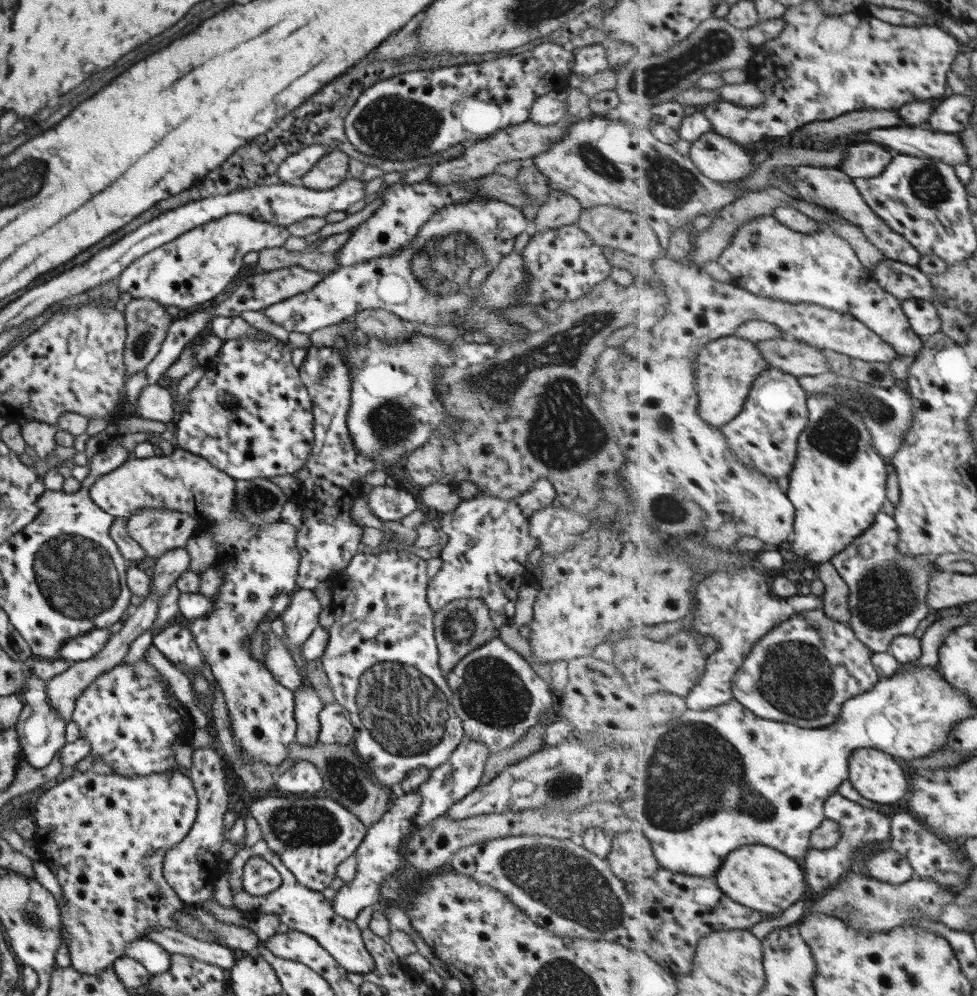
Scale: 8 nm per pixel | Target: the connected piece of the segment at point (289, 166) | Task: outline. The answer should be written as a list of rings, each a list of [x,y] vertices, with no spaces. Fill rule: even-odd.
[[[311,144],[303,150],[294,152],[278,164],[275,176],[285,184],[297,183],[327,151],[328,148],[323,148],[320,144]]]

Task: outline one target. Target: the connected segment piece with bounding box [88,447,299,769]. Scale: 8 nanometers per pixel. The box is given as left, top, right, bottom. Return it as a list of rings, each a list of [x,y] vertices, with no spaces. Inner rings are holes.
[[[174,447],[171,453],[164,457],[153,455],[146,458],[128,458],[115,470],[97,478],[89,487],[88,495],[95,506],[113,517],[127,519],[138,508],[174,510],[193,515],[197,520],[197,527],[193,534],[208,532],[212,534],[216,546],[215,564],[223,568],[225,576],[220,584],[218,593],[212,598],[214,607],[212,612],[203,618],[187,620],[187,628],[200,650],[201,656],[209,664],[209,670],[224,699],[225,709],[229,714],[229,732],[233,737],[235,747],[241,751],[241,759],[248,762],[264,762],[275,767],[287,759],[287,747],[293,742],[296,724],[293,718],[292,692],[277,683],[271,673],[248,651],[248,638],[259,631],[259,626],[267,623],[272,615],[270,606],[275,595],[287,593],[291,595],[296,588],[295,577],[299,562],[299,553],[294,540],[299,528],[278,520],[254,526],[249,524],[234,512],[232,502],[235,482],[228,474],[211,466],[204,458]]]

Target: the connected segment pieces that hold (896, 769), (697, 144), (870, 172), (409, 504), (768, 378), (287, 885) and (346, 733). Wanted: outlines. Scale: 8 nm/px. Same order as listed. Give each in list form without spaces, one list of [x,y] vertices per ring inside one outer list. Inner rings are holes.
[[[858,749],[849,758],[849,781],[869,800],[893,806],[907,792],[903,768],[887,752]]]
[[[714,130],[692,143],[689,155],[704,175],[720,183],[741,180],[753,172],[753,152]]]
[[[861,142],[850,145],[842,162],[842,171],[851,175],[851,178],[875,178],[879,176],[893,160],[893,154],[873,142]]]
[[[386,485],[372,487],[366,502],[371,512],[382,522],[399,521],[417,508],[413,494]]]
[[[775,367],[764,370],[755,380],[743,412],[737,418],[719,427],[726,434],[732,451],[747,465],[755,467],[768,477],[779,479],[781,490],[787,494],[790,476],[798,460],[798,442],[810,422],[809,393],[802,387],[801,379]]]
[[[259,839],[251,846],[234,849],[227,863],[229,863],[229,867],[227,867],[227,882],[232,885],[230,887],[230,893],[232,894],[231,908],[237,909],[239,913],[246,913],[251,918],[267,913],[276,914],[280,918],[280,922],[286,924],[289,930],[307,934],[307,936],[316,940],[317,944],[325,952],[328,952],[332,959],[345,970],[352,973],[371,972],[374,965],[373,959],[371,959],[366,947],[363,946],[361,930],[359,930],[358,926],[353,921],[345,920],[335,914],[330,902],[320,892],[301,886],[280,861],[279,855],[273,852],[263,839]],[[251,857],[262,858],[271,864],[280,874],[281,886],[263,896],[253,896],[245,892],[245,889],[239,883],[239,876],[243,865]]]
[[[335,702],[323,706],[318,713],[319,743],[325,745],[345,745],[352,741],[353,726],[349,712]]]

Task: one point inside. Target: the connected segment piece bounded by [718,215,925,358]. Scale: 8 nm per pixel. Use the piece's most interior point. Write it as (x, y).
(769, 259)

